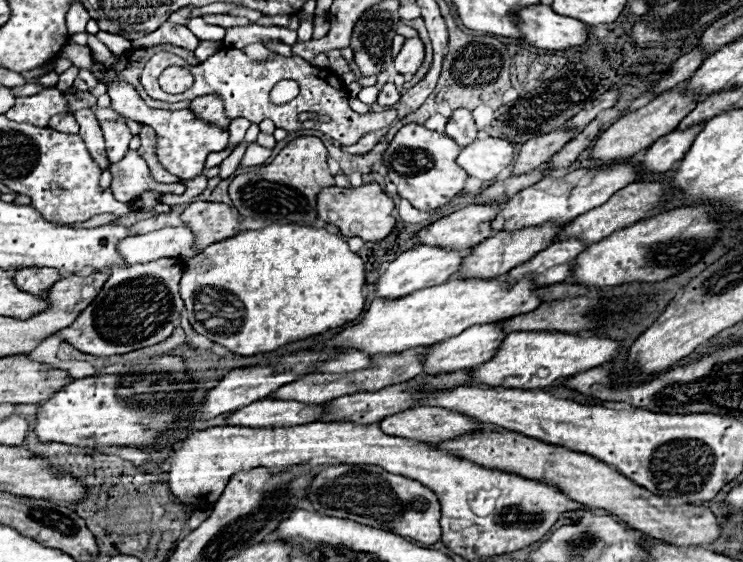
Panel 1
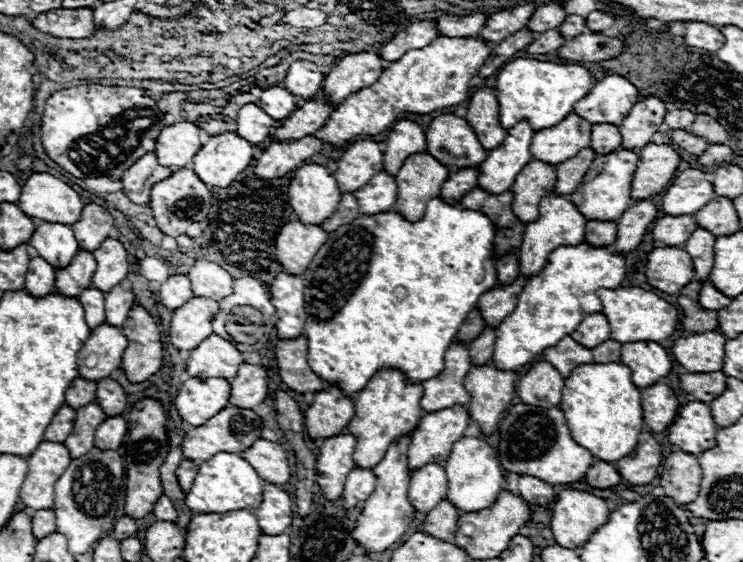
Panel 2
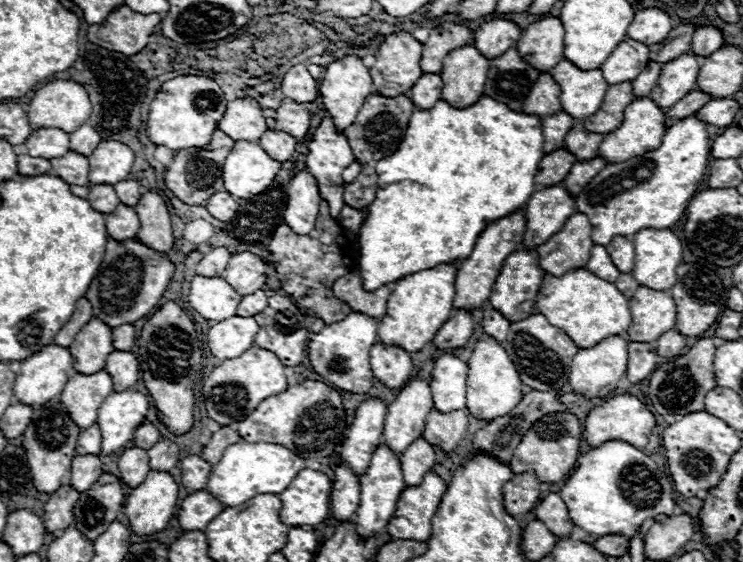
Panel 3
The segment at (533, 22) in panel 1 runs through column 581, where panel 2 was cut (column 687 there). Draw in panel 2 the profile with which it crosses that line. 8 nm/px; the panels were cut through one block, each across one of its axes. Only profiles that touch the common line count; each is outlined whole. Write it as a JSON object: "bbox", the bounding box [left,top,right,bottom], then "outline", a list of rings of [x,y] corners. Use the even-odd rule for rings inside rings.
{"bbox":[684,22,724,52],"outline":[[[684,22],[684,42],[692,48],[716,52],[724,44],[724,36],[716,26],[704,22]]]}

